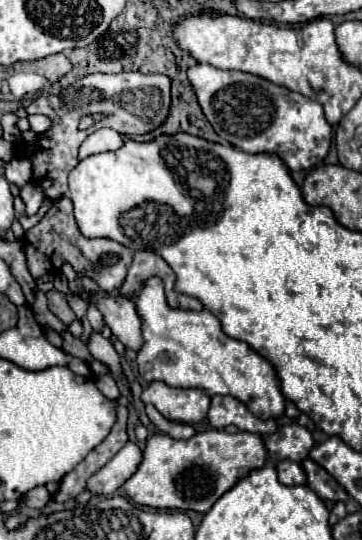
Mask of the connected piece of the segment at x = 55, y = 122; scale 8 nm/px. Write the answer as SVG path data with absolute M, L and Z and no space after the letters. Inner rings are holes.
M122 71L116 75L86 75L74 85L62 89L60 95L40 95L26 107L28 113L42 113L50 117L52 125L48 131L38 135L32 145L24 143L22 147L16 147L16 155L32 161L34 181L44 189L44 195L48 199L56 201L68 193L68 171L78 165L78 147L92 131L100 127L110 127L122 135L142 135L164 123L168 109L170 79L166 75L142 75L134 71ZM90 113L102 113L106 117L94 127L80 131L80 119Z

